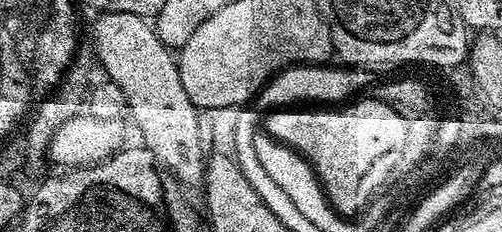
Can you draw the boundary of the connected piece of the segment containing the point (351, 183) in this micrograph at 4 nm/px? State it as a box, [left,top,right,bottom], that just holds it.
[274,102,407,215]

